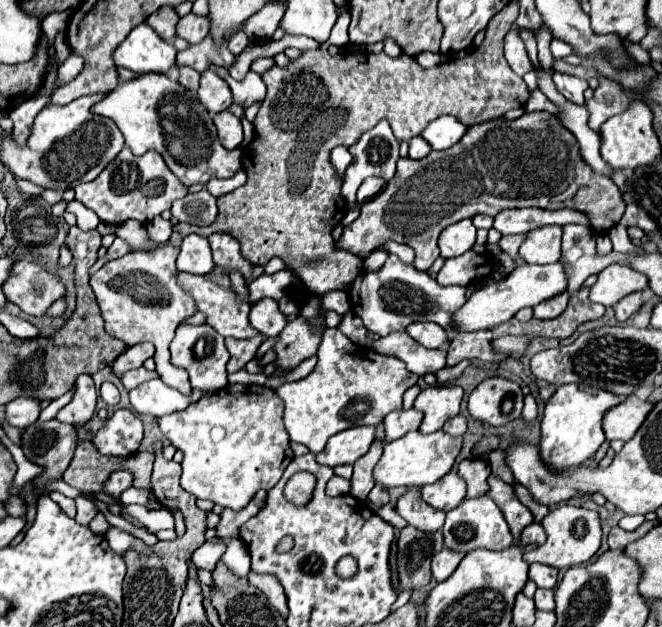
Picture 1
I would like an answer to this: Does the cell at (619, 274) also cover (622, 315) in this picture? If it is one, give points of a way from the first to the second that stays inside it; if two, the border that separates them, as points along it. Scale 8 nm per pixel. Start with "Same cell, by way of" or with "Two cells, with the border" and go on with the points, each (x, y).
Two cells, with the border (613, 307), (618, 302), (620, 302), (622, 298), (628, 296), (628, 294), (641, 292)

